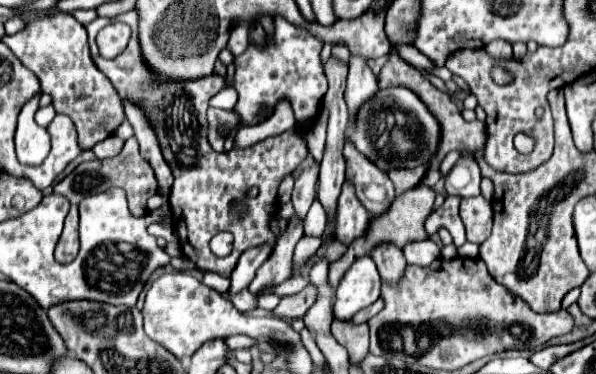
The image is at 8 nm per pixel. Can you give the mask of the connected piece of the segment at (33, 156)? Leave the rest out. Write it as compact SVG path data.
M40 95L30 99L18 117L16 157L22 165L42 165L42 161L48 157L48 149L50 149L48 131L34 121L38 101Z

